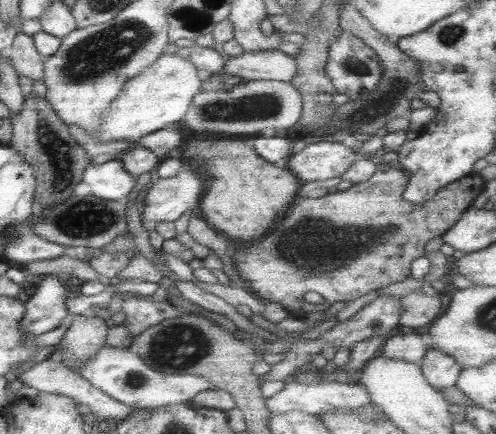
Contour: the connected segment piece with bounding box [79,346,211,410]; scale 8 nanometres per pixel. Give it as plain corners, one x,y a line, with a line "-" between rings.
103,346
96,356
81,364
79,372
93,388
104,392
114,400
122,401
122,404
126,406
142,410
192,402
196,394
211,388
208,380
196,374
178,373
174,375
154,370
140,358
139,354
129,348

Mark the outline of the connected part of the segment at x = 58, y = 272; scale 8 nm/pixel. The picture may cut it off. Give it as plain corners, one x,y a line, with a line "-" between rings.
66,255
58,256
58,258
54,258
53,260
32,262
24,265
17,264
17,266
29,276
31,282
47,275
56,275
60,279
76,276
76,278
80,278
80,280
86,282
98,280
98,273
94,271
88,260
82,261

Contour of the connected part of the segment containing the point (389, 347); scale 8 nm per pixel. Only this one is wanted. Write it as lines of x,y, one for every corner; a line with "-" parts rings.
398,329
396,332
391,333
383,342
379,354
394,360
420,364
428,349
424,336
402,334
402,332
406,332
406,330

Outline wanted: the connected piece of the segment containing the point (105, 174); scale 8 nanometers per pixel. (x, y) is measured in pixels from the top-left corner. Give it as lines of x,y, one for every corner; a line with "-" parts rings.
119,157
103,164
91,164
76,185
76,197
94,196
104,200
123,201
134,190
137,178
124,169

